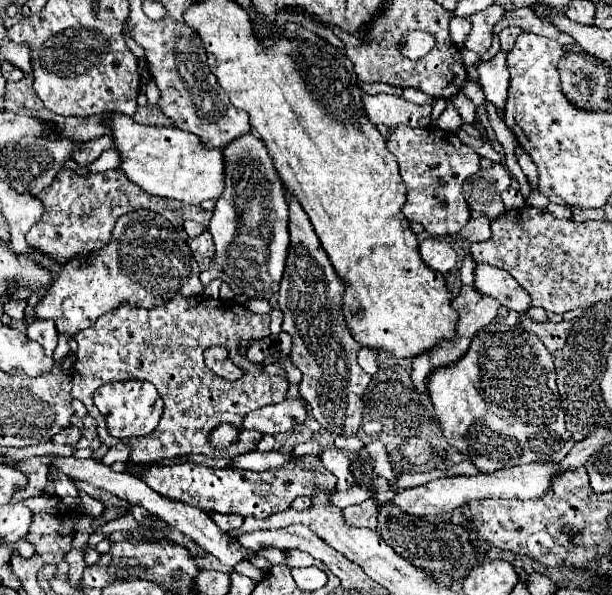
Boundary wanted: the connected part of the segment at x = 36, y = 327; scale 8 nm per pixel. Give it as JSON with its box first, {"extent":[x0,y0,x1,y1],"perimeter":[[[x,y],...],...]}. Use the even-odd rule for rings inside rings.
{"extent":[27,321,59,357],"perimeter":[[[33,321],[27,329],[27,337],[31,341],[37,341],[49,357],[53,355],[55,347],[57,347],[57,335],[59,333],[55,331],[55,323],[51,323],[51,321]]]}

